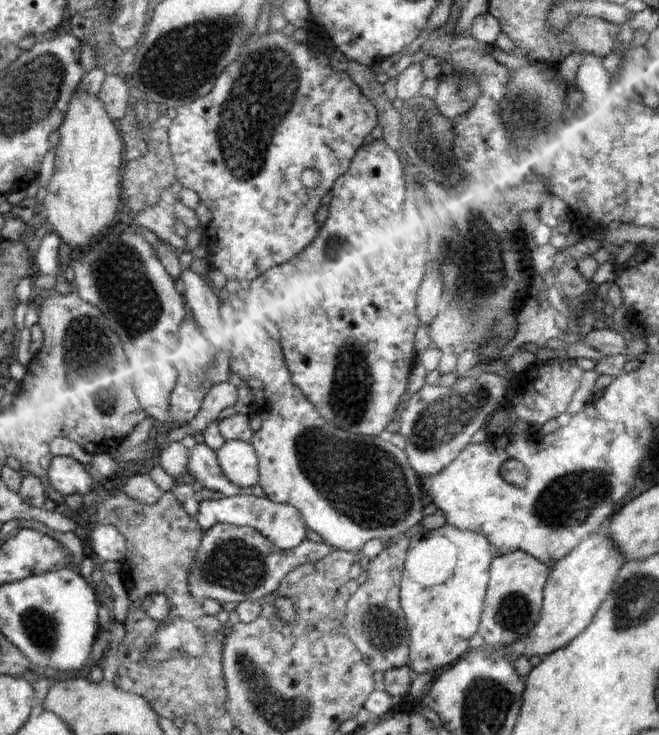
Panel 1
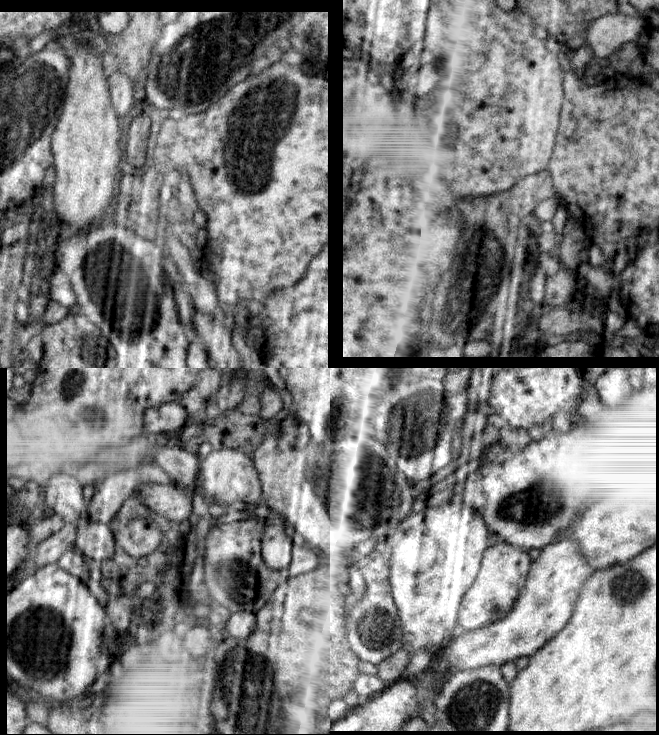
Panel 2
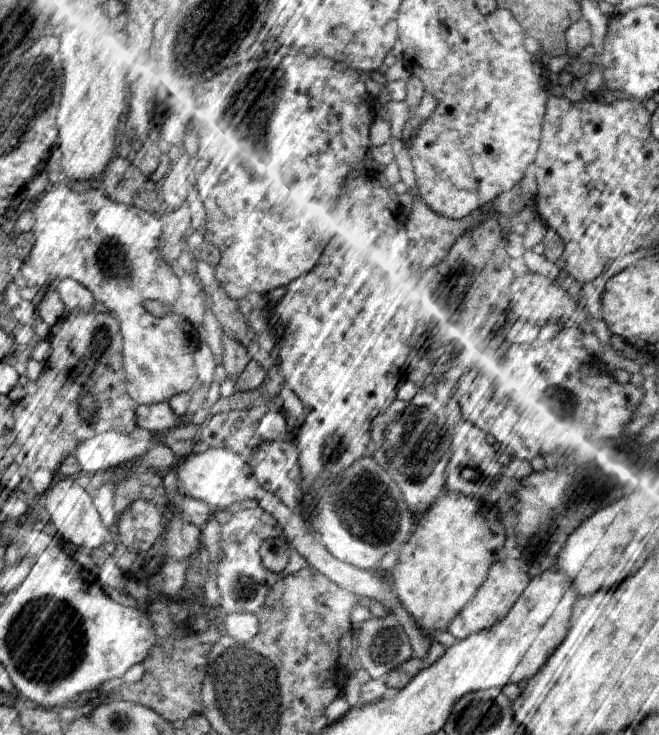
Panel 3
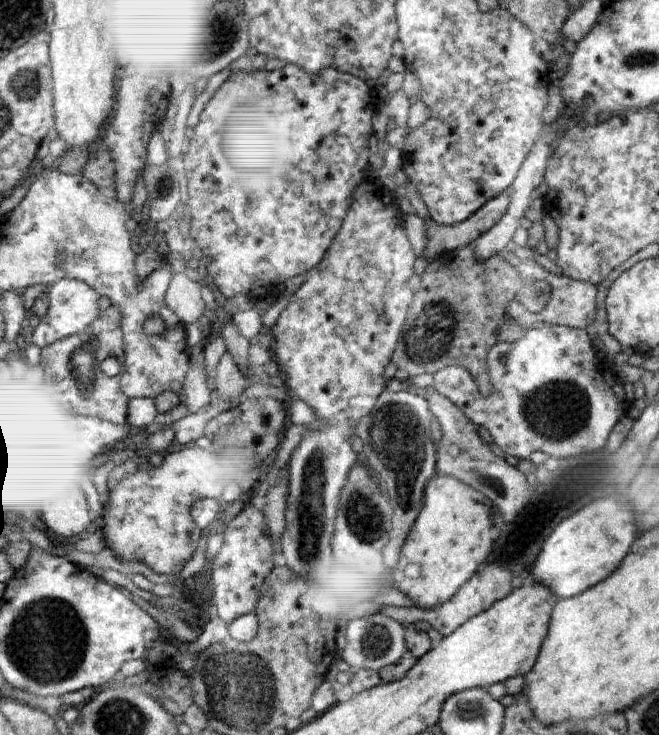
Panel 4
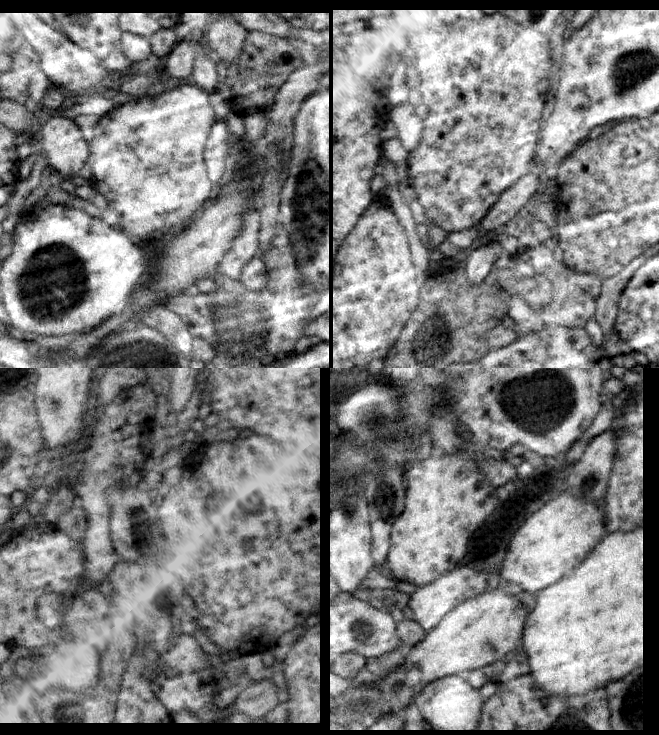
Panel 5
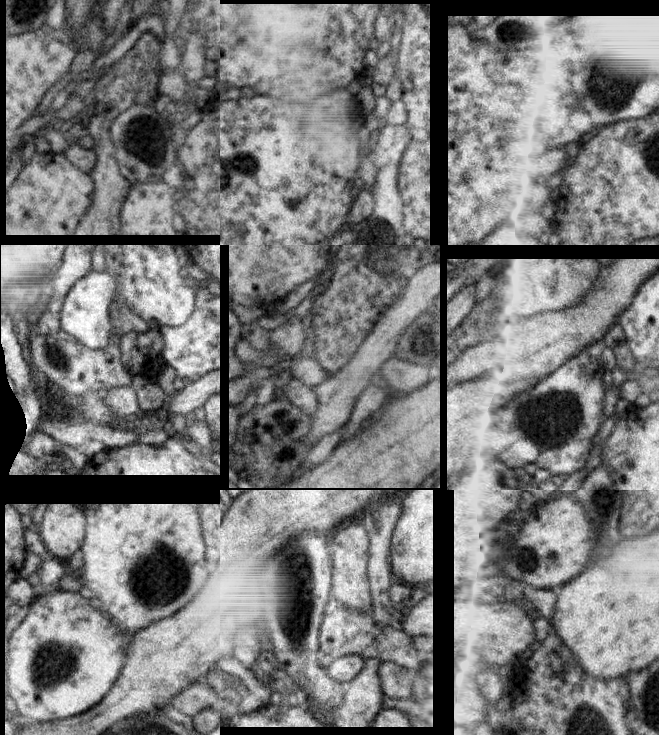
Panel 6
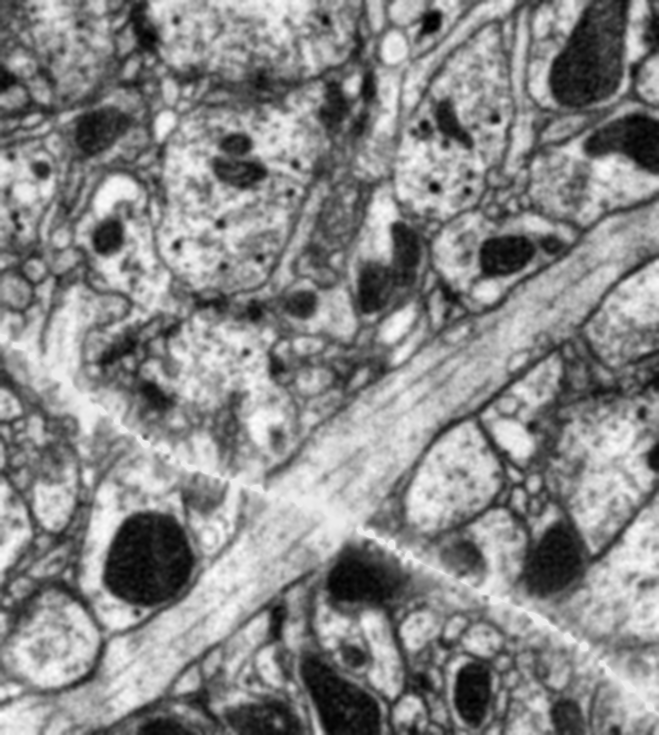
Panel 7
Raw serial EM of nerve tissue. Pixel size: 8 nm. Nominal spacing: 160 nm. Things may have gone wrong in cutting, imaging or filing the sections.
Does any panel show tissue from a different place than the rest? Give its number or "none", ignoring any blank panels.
none

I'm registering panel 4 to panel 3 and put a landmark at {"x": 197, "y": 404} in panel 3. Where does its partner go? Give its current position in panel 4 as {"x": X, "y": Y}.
{"x": 192, "y": 400}

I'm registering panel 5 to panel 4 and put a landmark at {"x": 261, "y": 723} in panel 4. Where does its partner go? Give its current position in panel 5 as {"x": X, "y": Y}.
{"x": 265, "y": 363}

